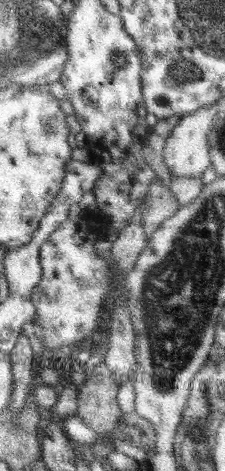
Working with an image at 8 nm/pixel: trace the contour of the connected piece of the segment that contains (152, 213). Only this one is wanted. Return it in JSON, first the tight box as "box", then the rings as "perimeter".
{"box":[142,176,179,239],"perimeter":[[[156,176],[156,179],[150,185],[146,208],[142,211],[142,227],[147,239],[153,236],[153,232],[161,228],[161,224],[169,219],[178,210],[179,206],[172,192],[167,190]]]}

